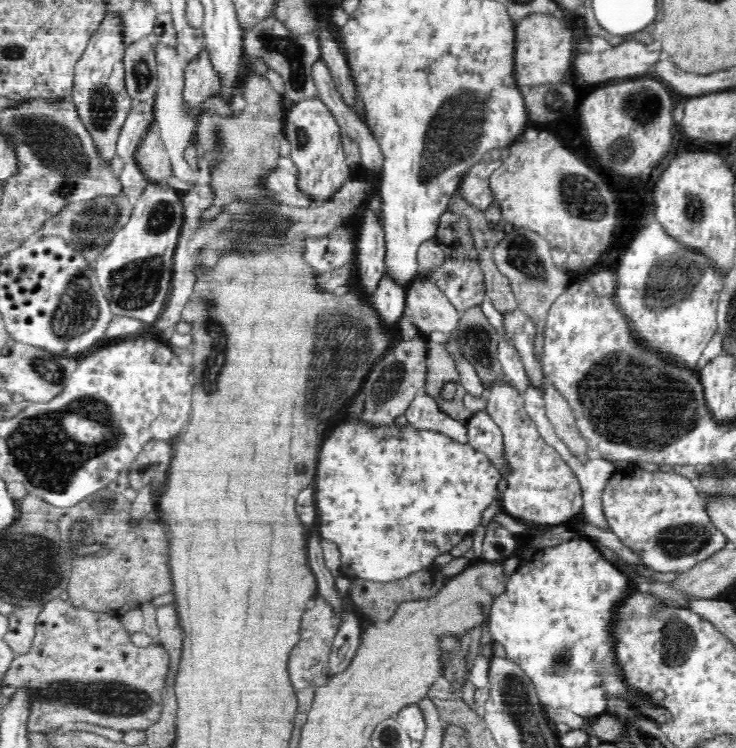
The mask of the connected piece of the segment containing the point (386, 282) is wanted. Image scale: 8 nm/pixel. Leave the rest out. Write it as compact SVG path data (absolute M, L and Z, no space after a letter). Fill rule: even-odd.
M383 273L377 285L372 296L374 308L386 325L396 325L404 312L406 292L386 273Z

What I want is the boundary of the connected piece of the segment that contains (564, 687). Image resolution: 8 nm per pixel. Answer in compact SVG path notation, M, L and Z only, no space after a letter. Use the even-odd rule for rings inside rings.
M586 538L569 540L565 543L558 544L555 547L537 549L530 559L522 560L517 569L506 580L505 594L496 600L490 610L490 620L488 620L490 633L494 641L502 643L506 649L506 657L518 664L519 668L533 681L538 689L538 697L542 700L543 708L565 708L576 713L584 720L592 720L600 716L607 710L607 703L611 697L622 700L630 705L638 714L656 721L658 724L665 723L672 719L672 714L668 709L664 709L661 705L654 703L650 697L646 697L645 693L637 692L636 689L629 685L625 680L625 674L622 673L621 664L617 660L617 638L616 638L616 622L620 619L620 604L629 596L632 582L628 575L617 567L616 564L608 561L599 551L595 544Z

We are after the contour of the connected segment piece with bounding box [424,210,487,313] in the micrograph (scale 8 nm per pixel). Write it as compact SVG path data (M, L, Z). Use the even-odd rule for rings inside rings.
M446 210L433 239L444 249L446 260L440 268L424 272L426 279L430 279L432 283L438 285L438 288L446 294L450 303L459 313L472 308L472 306L482 306L484 298L487 297L485 278L479 265L479 254L473 244L474 240L468 219L463 214L452 214Z

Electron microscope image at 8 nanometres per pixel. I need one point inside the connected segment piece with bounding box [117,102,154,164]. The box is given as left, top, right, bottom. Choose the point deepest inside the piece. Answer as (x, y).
(140, 117)

